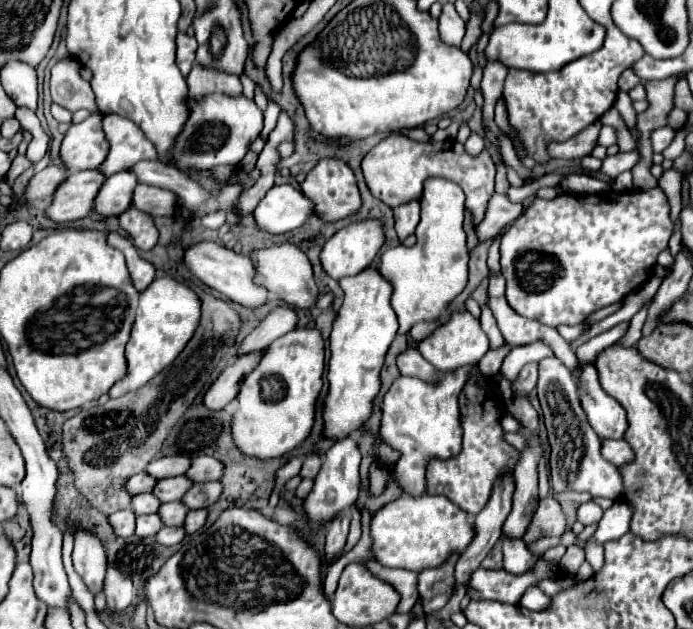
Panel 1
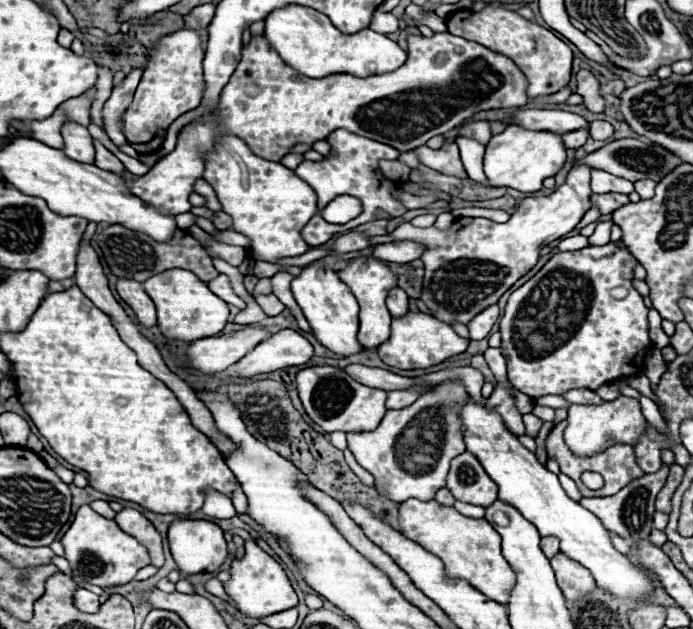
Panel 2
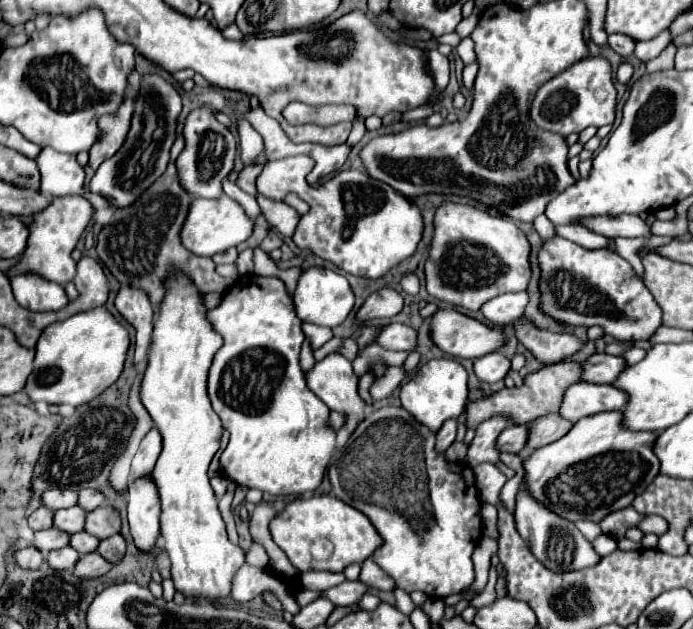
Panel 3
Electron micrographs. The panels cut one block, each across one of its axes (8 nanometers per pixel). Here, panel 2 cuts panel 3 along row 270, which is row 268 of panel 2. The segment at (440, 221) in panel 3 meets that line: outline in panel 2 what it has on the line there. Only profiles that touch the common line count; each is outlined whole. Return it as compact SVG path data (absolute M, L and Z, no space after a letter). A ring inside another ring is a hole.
M574 168L566 182L550 196L524 198L508 222L500 224L486 218L458 218L448 230L438 230L434 226L416 228L406 222L398 226L392 236L396 240L420 242L426 248L426 252L420 256L426 266L420 300L428 304L432 316L446 324L452 324L454 320L468 324L484 308L496 304L498 298L538 262L538 252L542 246L548 246L552 240L558 240L574 230L574 226L592 206L590 194L590 170ZM456 260L478 260L478 264Z

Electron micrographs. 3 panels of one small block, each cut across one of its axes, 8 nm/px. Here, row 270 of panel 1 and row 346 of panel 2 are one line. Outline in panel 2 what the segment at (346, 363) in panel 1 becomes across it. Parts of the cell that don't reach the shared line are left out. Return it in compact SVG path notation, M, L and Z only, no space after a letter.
M356 258L354 262L350 262L344 270L338 272L340 278L348 284L350 292L356 296L358 304L360 304L360 330L358 330L358 342L364 346L364 350L374 350L378 348L382 342L386 342L392 334L390 330L390 312L386 308L386 296L388 290L396 286L396 278L394 274L388 270L386 264L382 264L376 258Z

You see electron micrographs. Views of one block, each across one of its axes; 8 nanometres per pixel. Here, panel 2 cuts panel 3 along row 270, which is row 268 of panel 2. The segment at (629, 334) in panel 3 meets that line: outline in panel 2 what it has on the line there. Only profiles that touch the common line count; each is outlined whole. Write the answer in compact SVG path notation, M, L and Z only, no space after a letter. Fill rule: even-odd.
M608 242L606 246L586 246L574 252L556 252L538 274L514 290L508 298L504 316L498 322L510 384L520 392L538 398L546 394L562 394L572 388L596 390L620 376L634 376L636 370L640 372L644 356L652 348L652 340L648 336L648 308L632 284L636 264L636 258L614 242ZM616 286L628 288L628 296L622 300L612 298L610 290Z

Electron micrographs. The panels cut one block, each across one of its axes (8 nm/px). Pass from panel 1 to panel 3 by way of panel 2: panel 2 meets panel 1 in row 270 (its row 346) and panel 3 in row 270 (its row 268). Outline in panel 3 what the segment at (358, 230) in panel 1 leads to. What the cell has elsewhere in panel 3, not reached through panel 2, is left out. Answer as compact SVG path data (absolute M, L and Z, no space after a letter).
M310 266L310 268L304 268L298 278L298 288L294 292L294 306L300 320L334 328L342 324L350 314L350 310L354 308L354 294L348 280L342 274L336 274L334 270L328 270L328 268Z

